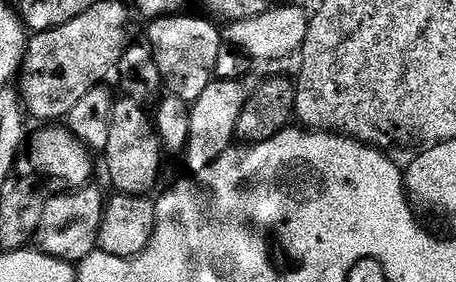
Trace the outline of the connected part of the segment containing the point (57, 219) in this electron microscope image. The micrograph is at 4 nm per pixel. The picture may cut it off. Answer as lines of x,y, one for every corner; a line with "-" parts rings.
86,186
76,190
65,190
61,196
49,196
45,202
43,218
39,221
39,230
35,244
42,252
51,258
65,260
68,264
76,265
92,252
98,251
97,238
99,226
103,222
106,193
101,193
94,186

